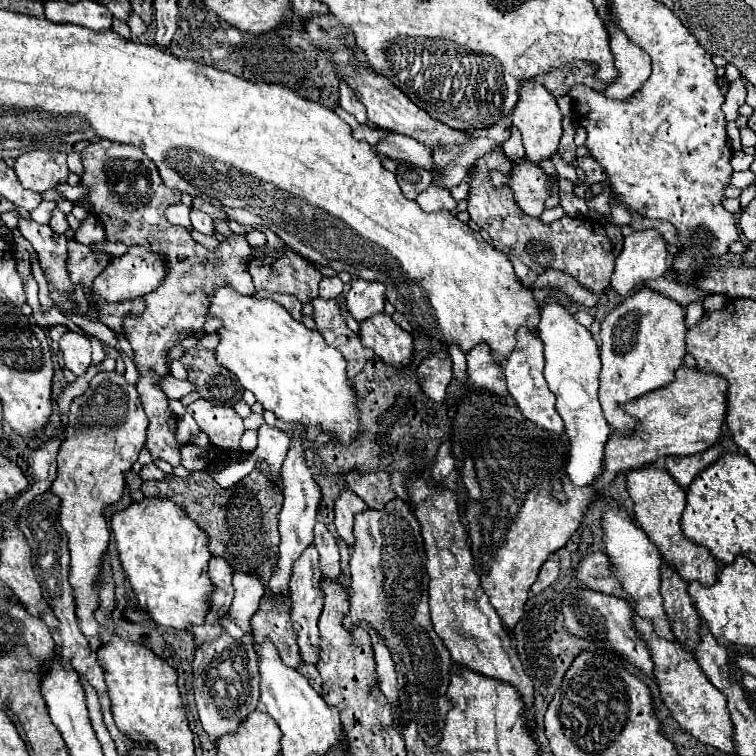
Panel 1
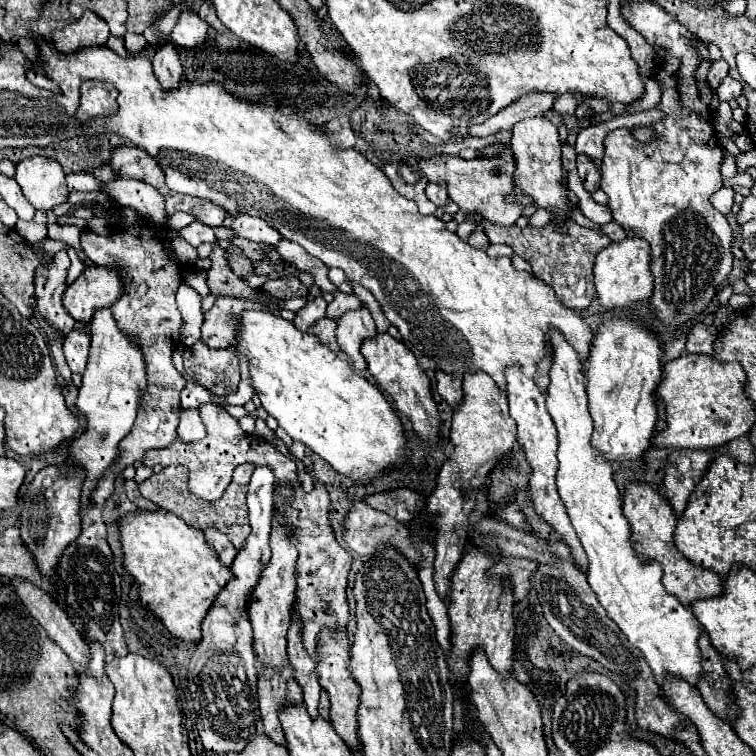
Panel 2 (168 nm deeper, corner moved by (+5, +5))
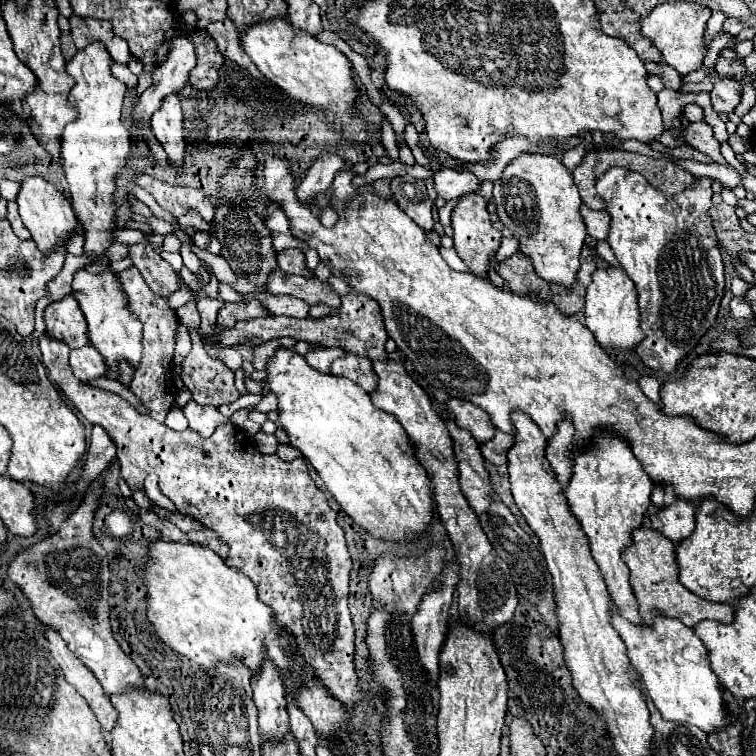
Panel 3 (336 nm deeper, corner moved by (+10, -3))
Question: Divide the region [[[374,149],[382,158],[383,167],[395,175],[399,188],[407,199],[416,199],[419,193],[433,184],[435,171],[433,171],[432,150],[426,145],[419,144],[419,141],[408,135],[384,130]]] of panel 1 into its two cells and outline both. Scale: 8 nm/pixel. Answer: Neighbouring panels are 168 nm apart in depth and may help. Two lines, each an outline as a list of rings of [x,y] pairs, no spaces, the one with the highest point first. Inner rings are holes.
[[[384,130],[384,134],[375,144],[374,149],[381,158],[407,161],[409,164],[433,171],[432,150],[408,135]]]
[[[388,157],[382,158],[382,165],[395,175],[399,188],[407,199],[416,199],[419,193],[433,184],[435,171],[428,171],[419,165]]]

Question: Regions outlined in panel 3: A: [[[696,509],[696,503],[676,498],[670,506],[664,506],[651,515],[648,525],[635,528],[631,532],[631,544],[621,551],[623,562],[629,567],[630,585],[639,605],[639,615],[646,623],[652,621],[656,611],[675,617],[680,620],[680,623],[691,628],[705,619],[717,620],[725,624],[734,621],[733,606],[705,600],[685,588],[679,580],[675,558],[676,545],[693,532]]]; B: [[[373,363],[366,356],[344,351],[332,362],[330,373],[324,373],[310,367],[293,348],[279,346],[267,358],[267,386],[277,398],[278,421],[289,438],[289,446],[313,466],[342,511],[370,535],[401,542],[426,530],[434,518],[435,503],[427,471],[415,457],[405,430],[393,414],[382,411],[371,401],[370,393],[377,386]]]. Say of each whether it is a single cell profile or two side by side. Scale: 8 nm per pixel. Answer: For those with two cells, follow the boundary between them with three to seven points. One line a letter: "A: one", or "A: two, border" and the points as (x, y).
A: two, border (648, 525), (666, 535), (676, 544)
B: two, border (329, 373), (351, 379), (369, 393)

